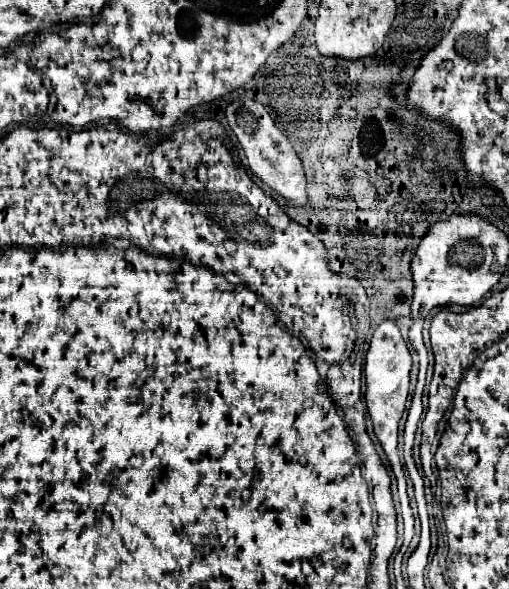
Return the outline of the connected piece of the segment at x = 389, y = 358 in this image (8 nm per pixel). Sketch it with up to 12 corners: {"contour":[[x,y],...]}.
{"contour":[[394,321],[376,327],[366,353],[366,403],[412,517],[398,457],[398,423],[412,357]]}

